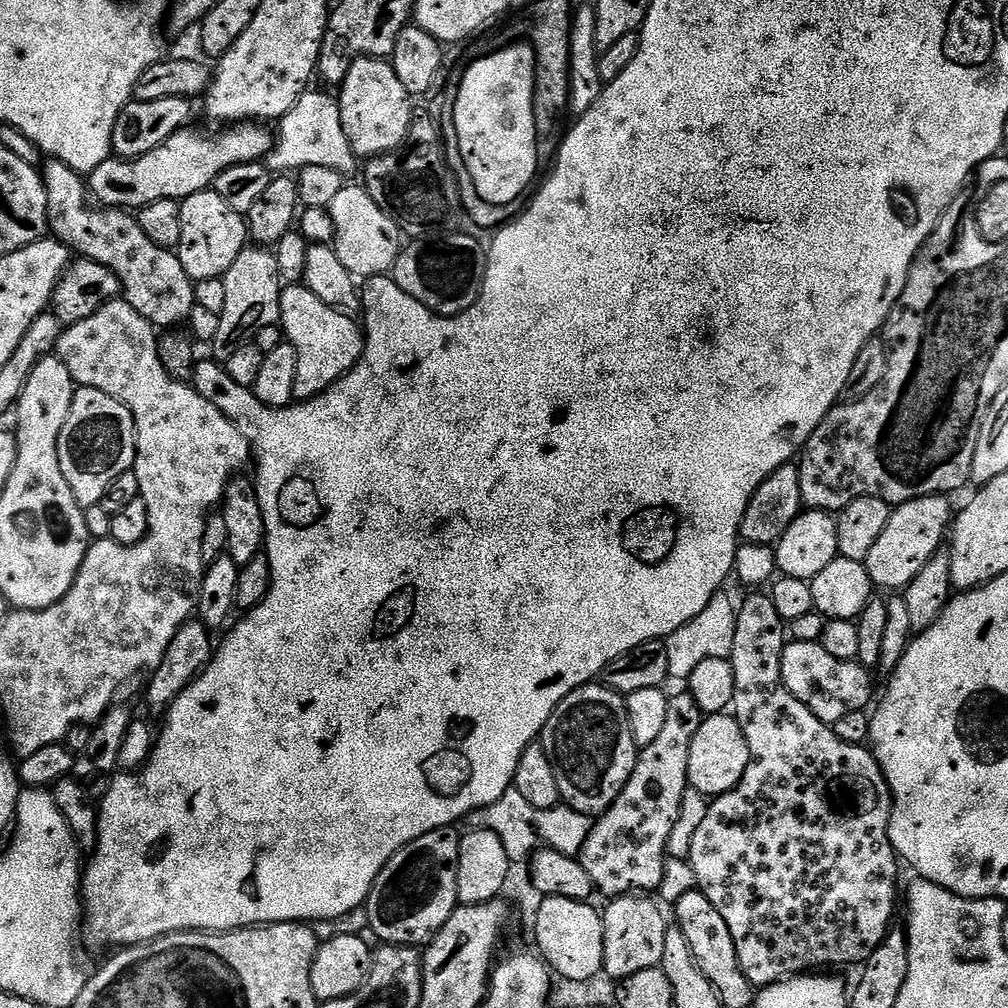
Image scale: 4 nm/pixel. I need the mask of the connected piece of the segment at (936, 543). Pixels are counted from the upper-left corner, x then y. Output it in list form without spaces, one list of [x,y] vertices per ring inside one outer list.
[[[944,494],[923,496],[893,507],[890,522],[886,522],[886,530],[882,530],[878,542],[874,542],[874,547],[870,549],[870,554],[863,561],[864,565],[868,567],[868,573],[873,585],[877,589],[896,588],[892,590],[903,590],[907,588],[910,582],[914,582],[914,578],[918,578],[918,570],[922,570],[922,566],[926,566],[926,562],[930,562],[930,558],[934,558],[934,554],[941,551],[943,544],[940,543],[943,540],[945,543],[950,532],[950,525],[954,519],[954,508],[948,505],[948,500],[949,497]]]

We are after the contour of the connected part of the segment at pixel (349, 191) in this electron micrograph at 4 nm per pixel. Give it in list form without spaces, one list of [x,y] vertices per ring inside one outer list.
[[[345,183],[342,190],[330,202],[328,213],[334,226],[334,247],[342,266],[350,270],[354,278],[371,278],[391,273],[402,251],[402,233],[390,214],[370,196],[363,183]]]

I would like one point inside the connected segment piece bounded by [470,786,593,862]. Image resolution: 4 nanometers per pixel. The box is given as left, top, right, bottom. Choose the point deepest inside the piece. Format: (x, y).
(523, 829)

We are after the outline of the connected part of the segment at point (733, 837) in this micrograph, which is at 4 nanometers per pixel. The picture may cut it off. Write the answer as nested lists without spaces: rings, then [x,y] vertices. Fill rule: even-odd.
[[[748,594],[744,601],[739,601],[734,626],[734,650],[730,657],[734,670],[734,698],[730,712],[736,717],[738,726],[742,726],[742,734],[746,734],[746,746],[750,746],[750,762],[738,786],[709,803],[708,813],[706,818],[702,818],[702,826],[698,826],[694,834],[694,843],[690,846],[687,858],[696,875],[697,889],[706,894],[710,902],[714,902],[714,910],[718,910],[718,914],[722,914],[726,921],[726,926],[730,926],[730,935],[734,938],[734,950],[738,950],[742,974],[746,974],[748,981],[757,989],[776,984],[779,980],[787,980],[790,976],[799,976],[809,970],[831,969],[828,968],[831,964],[863,965],[887,938],[893,927],[892,915],[896,912],[898,857],[888,837],[888,823],[892,817],[892,791],[884,780],[884,771],[865,745],[842,742],[835,727],[823,724],[810,709],[798,702],[798,698],[794,698],[794,694],[790,694],[790,690],[786,690],[782,678],[785,643],[786,621],[780,617],[778,610],[774,610],[771,595]]]

